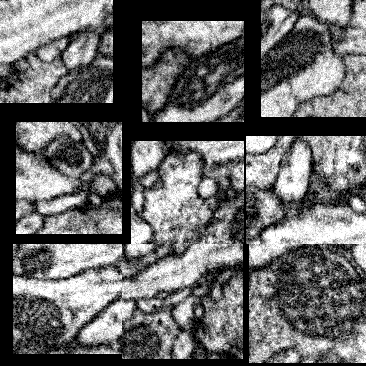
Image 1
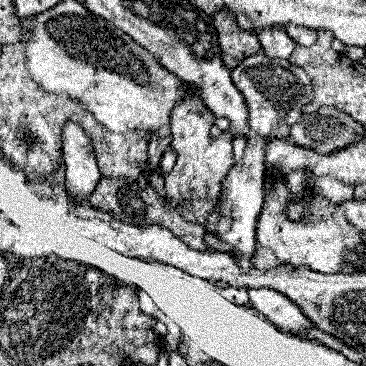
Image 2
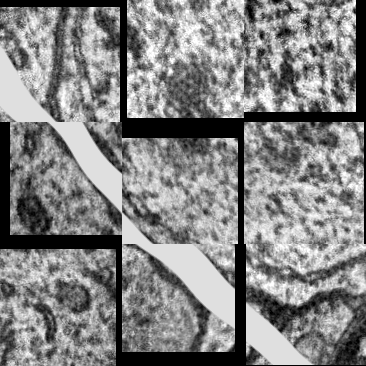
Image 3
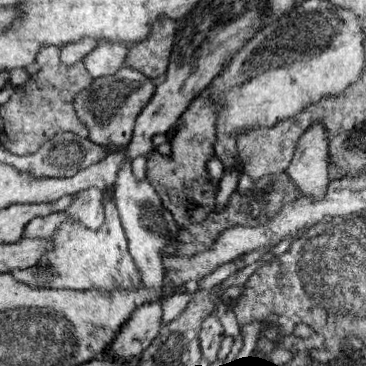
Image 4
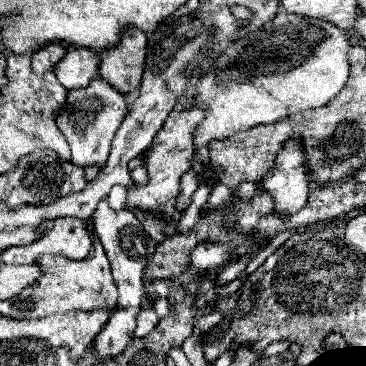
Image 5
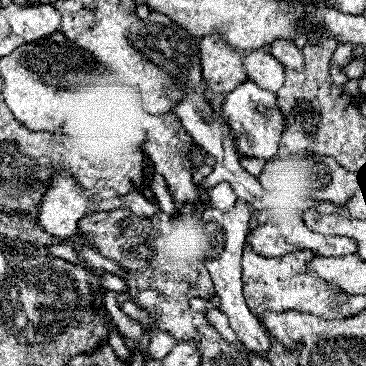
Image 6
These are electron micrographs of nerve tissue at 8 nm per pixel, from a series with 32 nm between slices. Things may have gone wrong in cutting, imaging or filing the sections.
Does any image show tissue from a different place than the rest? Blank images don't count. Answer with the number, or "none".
3

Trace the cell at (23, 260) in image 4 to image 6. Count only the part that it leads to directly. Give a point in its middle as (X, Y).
(352, 276)

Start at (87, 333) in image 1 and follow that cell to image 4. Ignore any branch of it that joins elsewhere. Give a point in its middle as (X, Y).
(146, 326)

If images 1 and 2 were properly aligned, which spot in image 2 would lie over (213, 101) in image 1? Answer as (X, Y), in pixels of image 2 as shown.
(183, 54)

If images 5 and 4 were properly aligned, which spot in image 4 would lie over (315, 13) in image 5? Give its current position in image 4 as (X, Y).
(338, 1)

